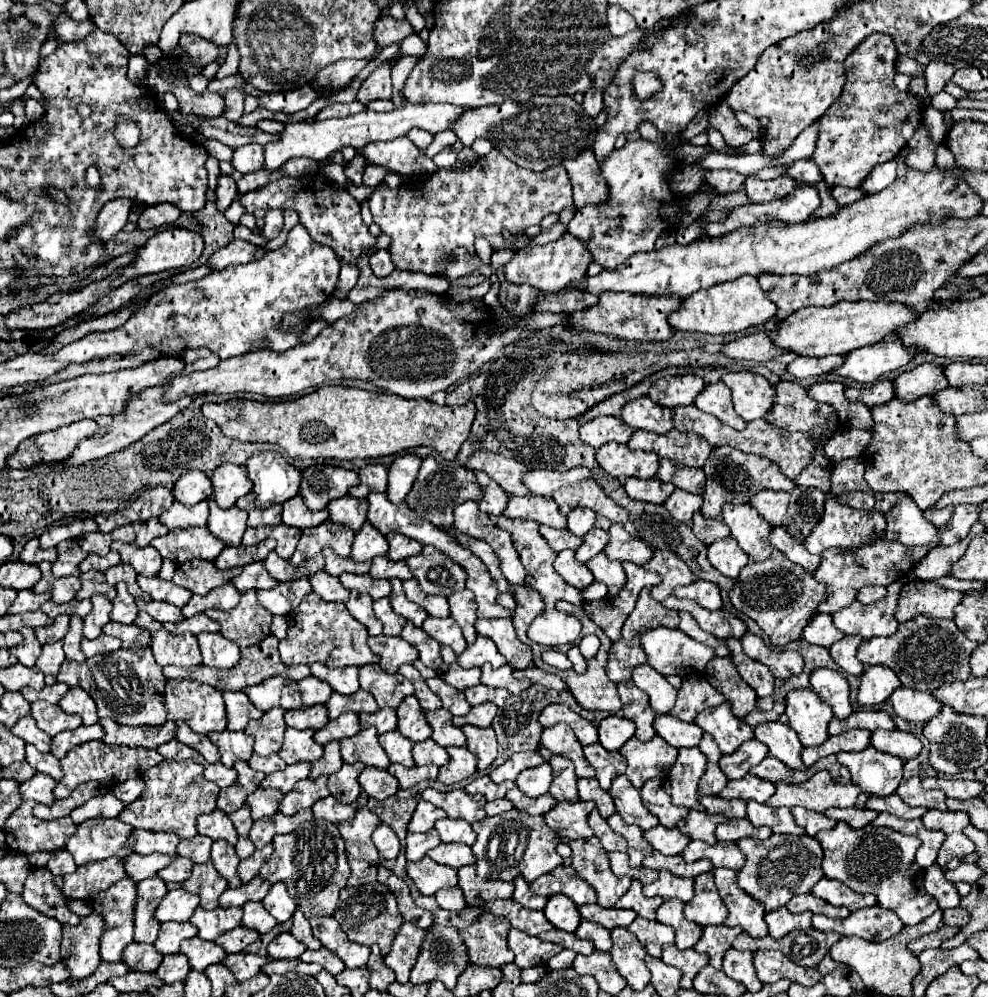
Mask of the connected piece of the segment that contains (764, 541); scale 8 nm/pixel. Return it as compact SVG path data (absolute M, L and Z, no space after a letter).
M726 503L726 507L722 507L722 517L740 549L744 549L752 561L764 561L772 553L768 541L772 527L758 515L758 511L754 511L754 507Z

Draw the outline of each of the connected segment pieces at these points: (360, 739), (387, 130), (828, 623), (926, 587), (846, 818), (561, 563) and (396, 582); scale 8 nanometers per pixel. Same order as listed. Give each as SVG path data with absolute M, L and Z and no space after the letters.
M374 727L358 731L358 735L350 739L340 741L340 753L344 763L356 763L362 761L368 767L388 767L390 759L386 759L386 753L382 751L378 743L378 733Z
M424 103L424 105L406 105L402 109L394 109L390 113L376 113L376 111L362 111L358 115L350 115L344 119L328 119L328 121L302 121L302 123L288 123L286 129L280 133L278 143L266 145L266 169L274 171L284 165L292 157L310 157L310 159L326 159L328 153L334 149L344 149L352 145L354 149L366 147L372 141L388 141L406 135L412 127L420 127L432 135L446 131L454 125L458 115L464 115L466 107L454 107L446 103Z
M816 613L810 623L804 627L804 633L802 637L812 643L812 645L820 645L820 647L830 647L832 643L836 643L838 639L844 637L842 631L838 631L834 625L832 625L832 617L826 615L826 613Z
M910 581L900 591L894 617L898 623L906 623L918 615L934 619L952 619L954 609L962 599L962 591L946 591L926 581Z
M852 807L852 809L828 809L826 815L830 819L834 819L834 821L848 823L852 829L862 829L862 827L866 827L868 823L872 823L878 817L876 811L856 809L856 807Z
M570 549L558 553L558 557L554 561L554 569L568 585L576 587L578 591L584 591L594 581L594 575L586 569L586 565L580 565L574 559L574 551L570 551Z
M392 579L390 583L392 583L392 595L390 595L388 599L390 599L390 603L392 603L392 609L394 609L398 615L410 619L414 625L420 627L422 621L428 617L426 609L422 609L420 605L416 605L416 603L412 603L412 601L406 599L406 595L404 595L404 591L402 591L402 581L400 581L400 579Z

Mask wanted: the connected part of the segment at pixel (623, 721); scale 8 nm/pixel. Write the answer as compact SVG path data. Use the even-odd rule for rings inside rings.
M610 715L598 723L598 735L600 735L600 745L606 747L608 751L618 751L632 735L634 735L634 723L626 717Z

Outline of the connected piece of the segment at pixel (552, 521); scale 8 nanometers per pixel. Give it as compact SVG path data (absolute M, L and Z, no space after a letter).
M532 493L524 497L510 497L502 515L508 519L532 519L554 529L566 529L566 517L560 513L554 499Z

